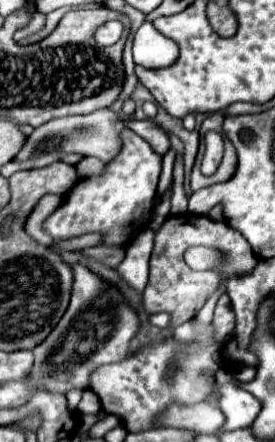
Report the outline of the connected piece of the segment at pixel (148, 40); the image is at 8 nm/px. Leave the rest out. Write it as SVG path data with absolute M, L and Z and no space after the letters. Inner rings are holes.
M145 21L135 33L133 57L135 63L143 65L145 69L163 69L179 57L179 47L169 37L163 37L163 33L159 33L151 21Z

